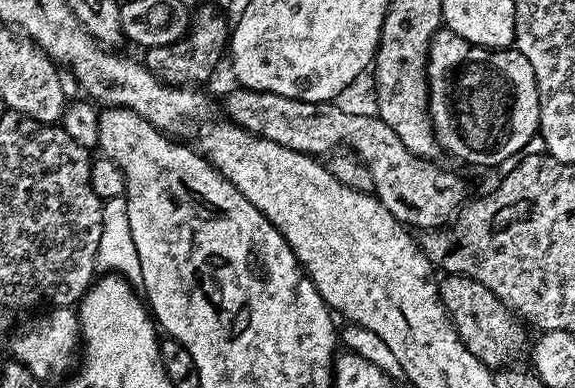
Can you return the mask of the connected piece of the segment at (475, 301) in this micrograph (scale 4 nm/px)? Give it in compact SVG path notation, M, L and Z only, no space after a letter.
M446 274L441 277L438 285L438 296L442 300L444 310L450 315L450 321L460 342L464 342L468 351L487 368L497 370L509 365L511 362L517 361L514 359L525 348L527 351L527 325L511 311L511 308L499 296L492 294L492 290L488 290L488 286L467 276Z

